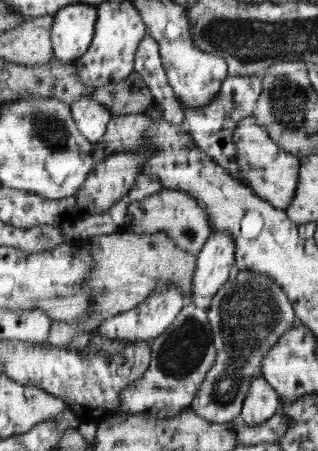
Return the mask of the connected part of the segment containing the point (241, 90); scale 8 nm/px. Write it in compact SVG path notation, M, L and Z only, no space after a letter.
M261 74L250 77L229 76L221 86L221 92L208 105L204 105L204 109L198 109L198 111L188 109L188 107L184 107L184 103L180 102L182 110L184 110L185 127L192 134L196 146L200 147L210 158L214 158L214 161L228 169L228 173L232 177L240 179L241 184L248 184L248 182L242 178L242 172L236 164L238 158L234 156L234 153L238 153L238 148L234 146L233 130L238 128L238 122L242 119L255 116L254 109L257 108L258 97L261 96L261 92Z

